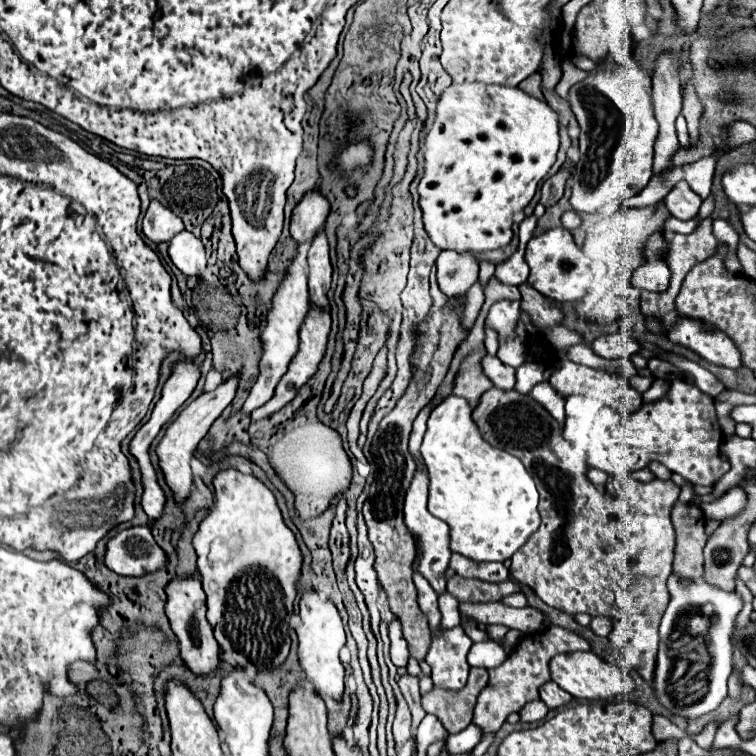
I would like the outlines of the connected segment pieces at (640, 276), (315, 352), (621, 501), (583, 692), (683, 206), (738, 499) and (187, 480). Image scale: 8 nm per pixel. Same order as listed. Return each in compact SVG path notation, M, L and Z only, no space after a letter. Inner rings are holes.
M666 262L664 264L644 264L644 268L638 266L632 276L634 288L644 288L644 290L654 290L654 292L666 290L668 282L670 282L670 268Z
M312 304L312 310L308 312L308 316L306 316L306 320L300 328L300 350L298 350L298 354L292 358L288 372L284 374L284 378L276 386L276 396L268 404L264 404L256 412L252 412L252 422L258 422L258 420L272 416L274 412L282 410L286 404L290 404L296 398L296 392L318 372L318 366L320 366L324 352L326 352L328 336L330 336L330 312L320 312L320 308L314 308L314 304Z
M492 388L484 392L478 406L472 410L472 420L478 424L484 440L522 460L522 464L534 476L540 492L538 512L542 516L542 524L528 538L528 544L524 544L524 548L512 556L512 578L530 586L548 606L562 612L610 616L614 620L610 642L640 672L640 676L652 684L658 652L658 626L670 600L666 590L666 578L672 572L674 556L674 528L670 522L670 510L680 494L680 488L672 480L654 478L652 482L640 482L631 478L622 490L625 498L608 494L602 486L588 480L590 466L586 462L586 454L582 456L568 440L564 440L562 428L560 424L554 424L550 412L530 396L516 390Z
M570 652L570 654L560 654L554 656L550 662L550 672L552 680L570 692L574 698L580 700L612 700L622 694L630 694L636 690L634 678L626 672L622 672L616 664L610 664L596 656L594 652Z
M678 182L664 198L666 208L670 210L672 216L680 218L680 220L690 220L698 214L702 198L690 190L690 186L686 182Z
M734 486L722 498L718 498L714 502L704 502L704 504L700 504L700 508L706 518L726 520L726 518L738 516L746 508L746 504L748 504L746 490L742 486Z
M232 374L230 378L226 378L224 382L220 382L212 392L204 392L192 404L188 404L188 408L184 408L180 412L180 416L166 428L166 434L164 434L162 442L158 444L156 452L158 452L158 458L160 458L160 468L164 472L164 478L166 478L168 486L174 490L176 500L184 500L190 494L190 486L192 486L190 460L194 456L194 450L198 448L200 440L208 434L208 430L216 422L216 418L234 400L238 384L240 384L240 374Z

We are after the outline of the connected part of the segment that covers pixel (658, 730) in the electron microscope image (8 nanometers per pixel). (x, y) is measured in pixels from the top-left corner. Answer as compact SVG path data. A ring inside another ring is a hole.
M656 714L652 718L652 736L660 742L660 740L668 740L668 738L684 738L688 734L684 730L680 730L670 718Z

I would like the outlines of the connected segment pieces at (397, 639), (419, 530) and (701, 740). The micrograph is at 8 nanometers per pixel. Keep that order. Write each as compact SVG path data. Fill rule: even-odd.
M394 616L390 626L388 626L388 634L390 634L390 656L392 656L392 662L394 666L406 666L410 654L408 654L408 644L402 636L402 624L400 620Z
M422 466L420 470L416 470L414 480L406 492L406 502L404 502L404 520L406 526L412 534L416 534L420 538L420 548L422 548L422 560L418 570L426 576L426 580L432 584L432 588L436 590L436 594L444 594L446 592L446 580L442 578L442 572L448 568L450 562L450 528L448 524L440 522L440 518L434 518L428 510L426 510L426 490L428 490L428 472L426 466Z
M708 724L705 726L698 736L696 736L698 746L704 748L704 750L710 750L712 742L714 742L716 730L718 730L718 724Z

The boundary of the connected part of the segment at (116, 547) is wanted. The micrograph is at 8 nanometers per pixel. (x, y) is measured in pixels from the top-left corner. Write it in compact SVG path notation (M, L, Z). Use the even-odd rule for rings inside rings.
M132 526L122 530L108 542L106 566L120 576L144 576L144 574L168 568L168 554L156 544L148 526Z

